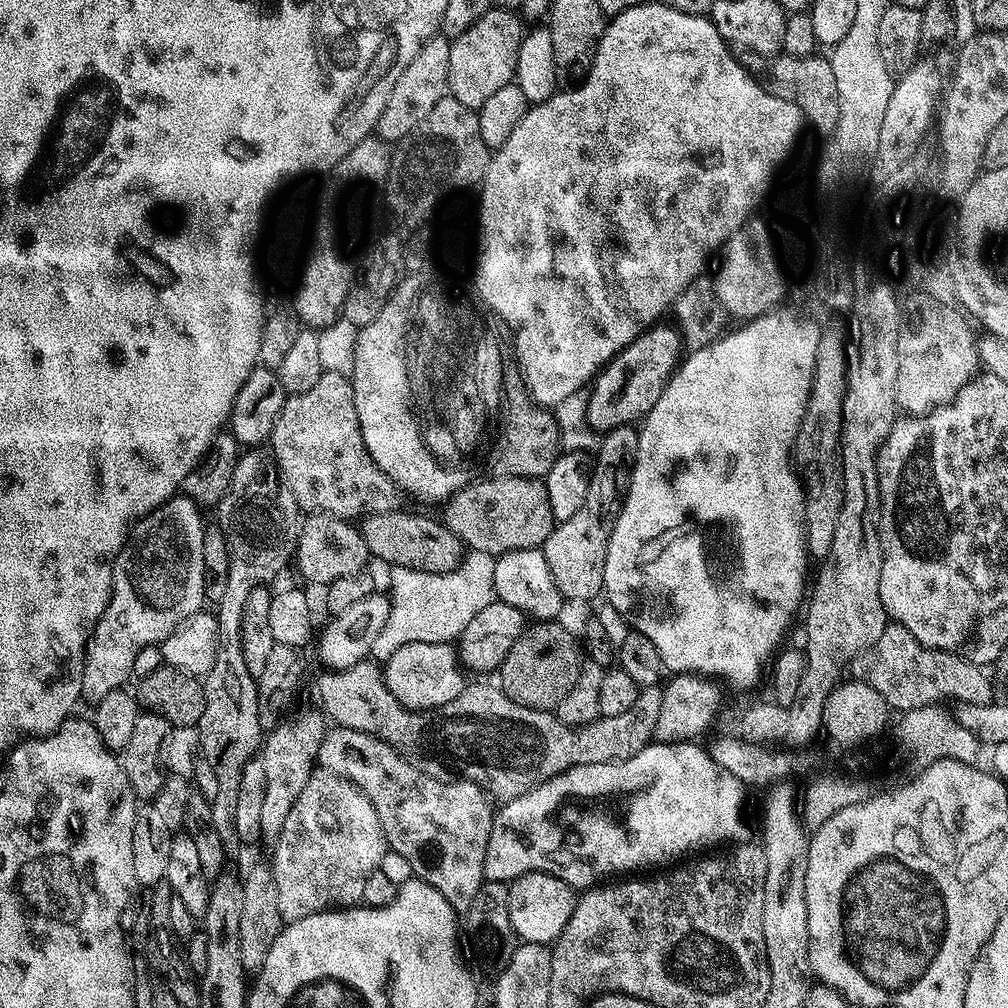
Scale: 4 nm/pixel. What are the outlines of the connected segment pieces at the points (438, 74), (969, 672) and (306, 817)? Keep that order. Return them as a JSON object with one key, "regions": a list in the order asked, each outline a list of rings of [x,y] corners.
{"regions":[[[[443,34],[432,36],[414,54],[410,66],[402,70],[398,82],[390,90],[390,98],[386,98],[386,106],[382,106],[382,114],[378,118],[374,132],[381,140],[399,142],[405,140],[438,106],[438,102],[448,92],[448,75],[450,74],[450,46],[452,40]]],[[[895,622],[888,623],[882,630],[882,638],[874,646],[876,657],[872,660],[872,669],[866,675],[867,683],[882,694],[882,698],[888,703],[889,709],[903,714],[910,710],[918,710],[922,706],[930,706],[937,702],[948,702],[944,700],[956,700],[957,705],[961,704],[990,704],[993,703],[992,684],[988,681],[988,676],[983,667],[979,664],[971,664],[969,660],[964,660],[961,656],[956,656],[952,652],[943,652],[937,648],[927,648],[910,630],[906,630]]],[[[323,770],[313,771],[310,782],[306,782],[302,794],[298,794],[298,802],[294,802],[282,826],[282,834],[272,849],[270,867],[278,886],[278,914],[284,922],[359,905],[366,878],[379,872],[384,853],[389,851],[382,822],[378,822],[378,814],[370,798],[366,798],[362,789],[346,778]]]]}

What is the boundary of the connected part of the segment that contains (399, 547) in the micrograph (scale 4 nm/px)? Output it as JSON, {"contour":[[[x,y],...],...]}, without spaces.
{"contour":[[[404,511],[375,512],[373,516],[363,517],[362,535],[364,545],[368,547],[369,557],[376,559],[377,556],[384,564],[419,572],[448,572],[451,568],[455,568],[462,559],[462,545],[453,532],[444,527],[439,519],[431,520],[428,516],[415,516],[412,512]]]}

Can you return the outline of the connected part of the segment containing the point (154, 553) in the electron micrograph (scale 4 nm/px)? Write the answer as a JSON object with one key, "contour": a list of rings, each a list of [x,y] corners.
{"contour":[[[177,494],[154,509],[149,516],[143,516],[133,524],[128,539],[112,563],[112,593],[108,605],[98,618],[88,637],[88,647],[84,649],[80,694],[85,701],[89,700],[89,705],[95,706],[115,688],[127,685],[127,680],[132,676],[134,658],[138,658],[138,650],[151,644],[159,646],[179,626],[181,620],[205,607],[202,542],[206,524],[200,521],[200,512],[201,509],[190,497]]]}

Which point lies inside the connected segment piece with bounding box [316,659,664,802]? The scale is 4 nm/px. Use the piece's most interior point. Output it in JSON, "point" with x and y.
{"point":[507,749]}

